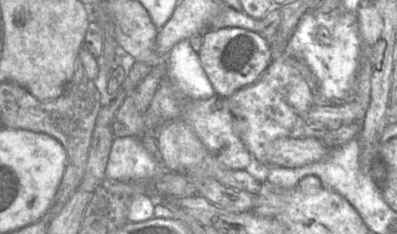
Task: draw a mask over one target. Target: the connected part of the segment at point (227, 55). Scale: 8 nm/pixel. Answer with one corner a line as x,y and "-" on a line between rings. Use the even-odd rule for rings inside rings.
240,27
206,30
198,55
216,94
226,99
256,82
272,60
270,42
258,32

